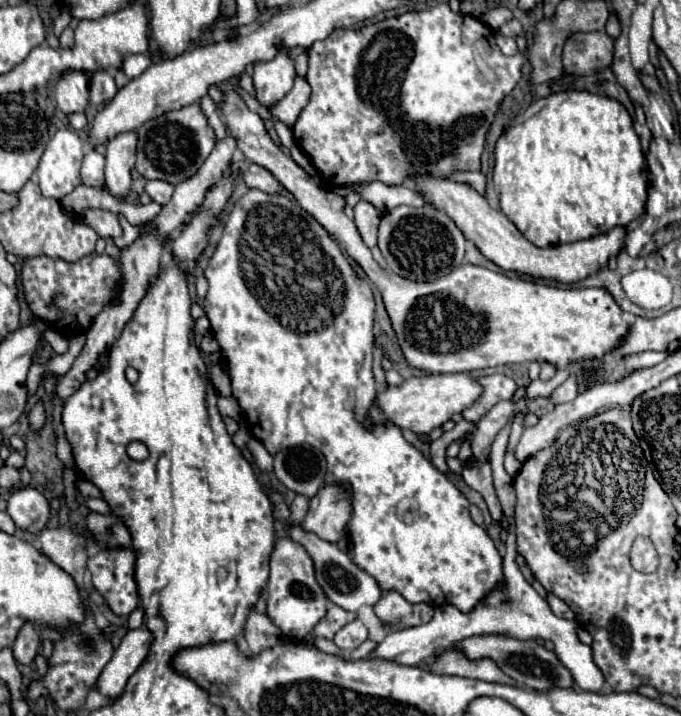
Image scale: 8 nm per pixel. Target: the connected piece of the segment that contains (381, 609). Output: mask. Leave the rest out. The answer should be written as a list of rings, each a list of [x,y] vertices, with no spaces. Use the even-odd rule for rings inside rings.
[[[384,591],[382,599],[374,605],[378,621],[386,627],[414,627],[432,619],[434,609],[426,603],[412,605],[396,591]]]

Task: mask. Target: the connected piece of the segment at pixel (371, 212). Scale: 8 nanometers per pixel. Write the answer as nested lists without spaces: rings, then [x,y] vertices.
[[[358,201],[354,207],[354,223],[368,247],[376,245],[376,235],[378,235],[378,223],[380,223],[380,213],[376,211],[374,205],[366,201]]]

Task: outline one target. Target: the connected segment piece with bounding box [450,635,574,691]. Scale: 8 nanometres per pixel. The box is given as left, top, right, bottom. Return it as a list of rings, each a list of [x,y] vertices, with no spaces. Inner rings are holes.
[[[476,635],[476,637],[466,637],[462,641],[456,641],[454,645],[450,645],[450,649],[464,653],[470,661],[478,661],[486,657],[492,659],[520,687],[540,689],[540,691],[546,691],[550,687],[574,687],[574,679],[570,671],[558,661],[558,657],[552,651],[544,649],[534,639],[522,641],[522,639],[508,637],[508,635]]]

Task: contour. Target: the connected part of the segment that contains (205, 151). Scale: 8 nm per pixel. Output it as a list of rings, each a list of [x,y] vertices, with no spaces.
[[[198,103],[186,105],[184,109],[162,113],[160,117],[146,121],[138,129],[138,155],[136,155],[136,171],[144,179],[160,179],[170,185],[178,185],[190,179],[206,161],[206,157],[216,145],[216,133],[208,125],[206,115]]]

